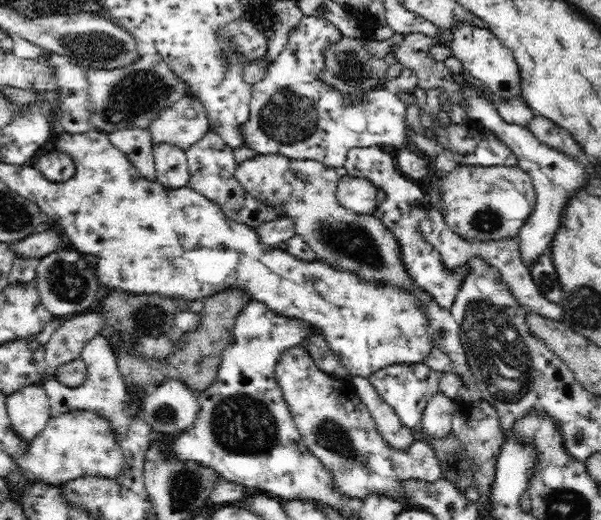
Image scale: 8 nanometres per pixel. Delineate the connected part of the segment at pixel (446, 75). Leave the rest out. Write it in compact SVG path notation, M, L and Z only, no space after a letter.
M411 33L403 38L401 44L393 44L389 51L394 52L396 59L409 70L413 70L419 78L417 86L425 91L429 89L451 88L453 76L443 61L431 57L431 46L436 42L433 38Z

